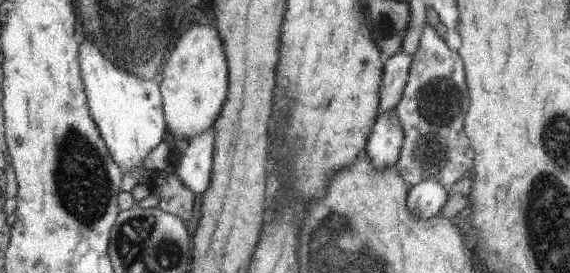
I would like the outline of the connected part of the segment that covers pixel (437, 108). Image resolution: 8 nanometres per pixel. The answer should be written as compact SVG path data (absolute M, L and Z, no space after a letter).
M426 24L421 30L419 48L412 56L411 72L403 96L394 110L403 128L403 144L396 164L403 182L415 186L423 180L434 180L449 190L471 170L473 150L463 132L467 106L469 94L463 62Z

